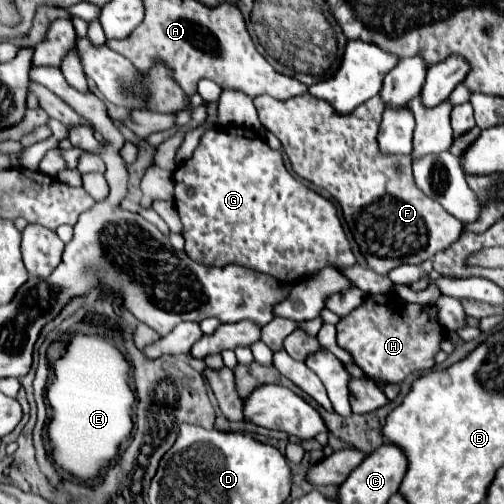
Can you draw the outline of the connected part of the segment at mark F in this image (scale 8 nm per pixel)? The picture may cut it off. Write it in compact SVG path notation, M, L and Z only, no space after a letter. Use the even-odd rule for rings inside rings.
M310 93L296 95L288 101L278 101L270 95L260 95L254 97L254 105L258 109L260 123L280 139L294 173L310 181L312 185L326 189L340 203L344 221L354 241L358 243L368 269L376 271L378 275L388 275L394 267L400 265L420 265L426 259L432 259L436 253L444 251L444 247L452 245L452 241L460 237L462 223L456 221L456 217L446 213L436 201L426 197L414 185L410 169L412 157L380 153L376 141L384 111L384 101L380 101L380 95L356 107L352 113L348 113L348 117L340 117L340 113L336 113L336 109L328 105L328 101L316 99Z

